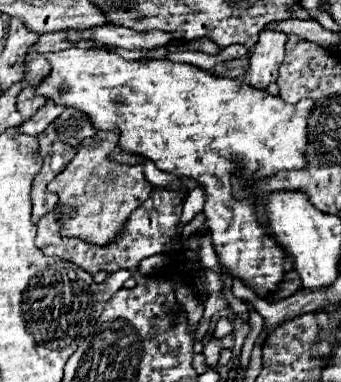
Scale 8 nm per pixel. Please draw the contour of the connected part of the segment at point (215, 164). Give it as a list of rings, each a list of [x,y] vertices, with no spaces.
[[[71,46],[67,50],[61,50],[61,52],[49,52],[49,64],[51,64],[51,72],[47,74],[47,78],[35,88],[35,92],[39,92],[39,96],[47,96],[47,100],[53,100],[55,104],[61,104],[61,106],[71,106],[71,108],[77,108],[81,112],[87,114],[87,118],[91,120],[93,128],[95,130],[119,130],[119,148],[123,152],[129,152],[129,154],[139,154],[151,162],[155,162],[155,166],[163,172],[169,172],[169,174],[175,174],[179,178],[193,178],[197,184],[201,184],[207,192],[207,202],[205,202],[205,216],[207,216],[207,230],[211,234],[211,240],[213,240],[213,246],[217,250],[217,256],[221,260],[221,264],[229,270],[231,276],[239,278],[247,288],[251,288],[253,292],[261,294],[261,296],[267,296],[271,292],[275,292],[281,282],[283,282],[283,276],[285,276],[285,268],[283,268],[283,260],[285,260],[285,252],[275,244],[275,240],[267,234],[267,230],[257,222],[257,216],[255,216],[255,210],[253,210],[253,204],[249,200],[235,200],[231,198],[231,174],[239,174],[243,178],[247,178],[249,182],[251,180],[259,180],[263,176],[271,176],[279,170],[299,170],[305,166],[305,160],[303,160],[303,154],[305,154],[305,148],[307,148],[307,116],[313,108],[313,100],[311,98],[305,98],[305,100],[299,100],[297,104],[287,104],[283,102],[279,96],[271,96],[267,90],[257,90],[257,88],[251,88],[243,78],[225,78],[225,76],[215,76],[211,72],[205,72],[197,66],[191,66],[191,64],[179,64],[179,62],[171,62],[171,60],[123,60],[117,52],[113,50],[107,50],[107,48],[79,48],[79,46]]]

